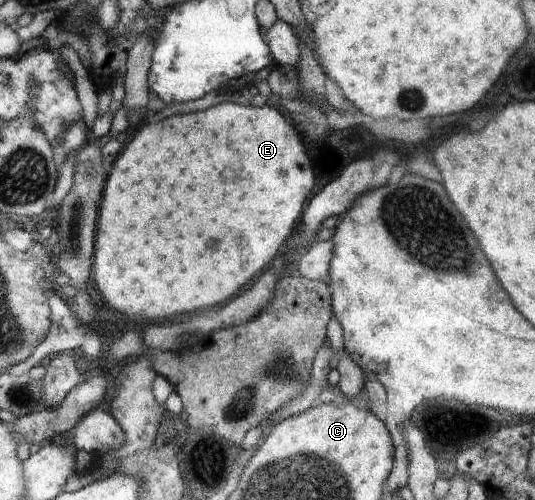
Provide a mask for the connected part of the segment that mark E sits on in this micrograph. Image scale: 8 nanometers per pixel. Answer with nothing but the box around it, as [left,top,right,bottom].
[94,104,314,320]

